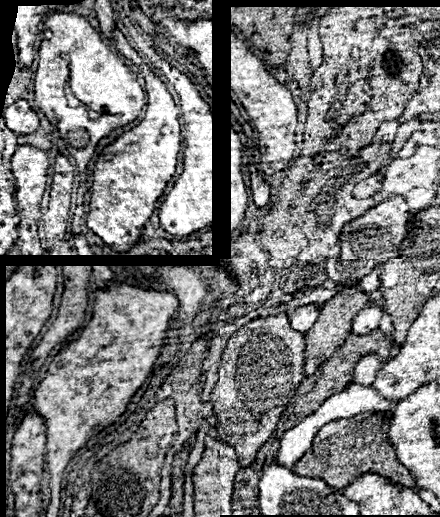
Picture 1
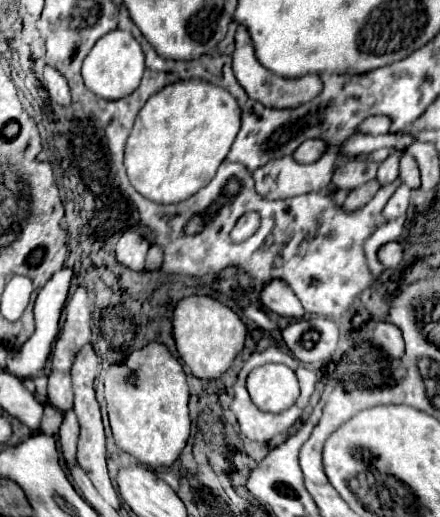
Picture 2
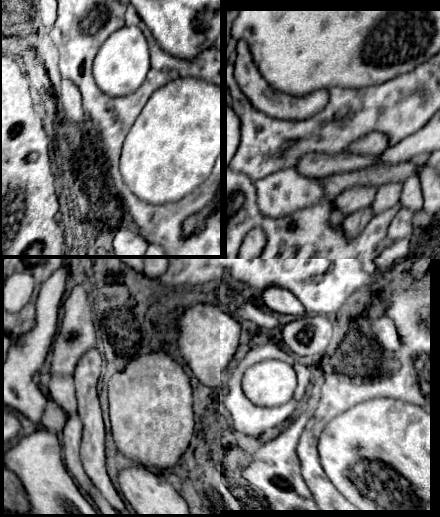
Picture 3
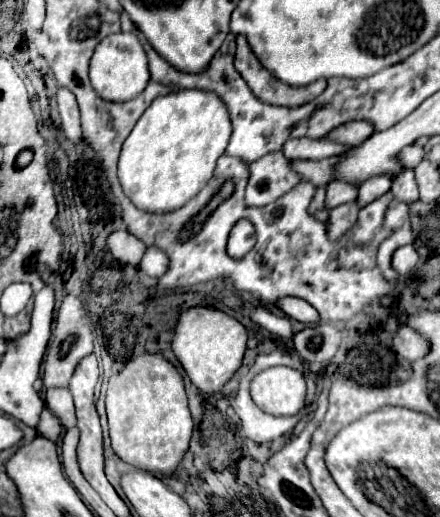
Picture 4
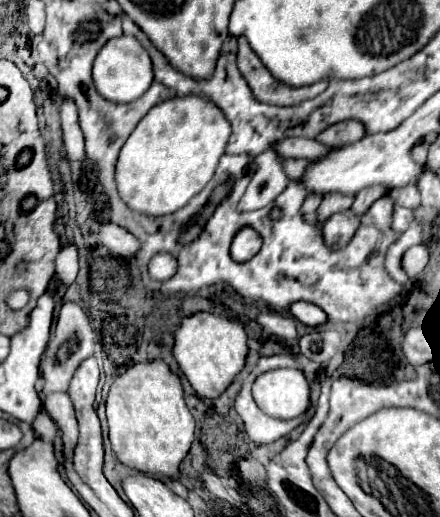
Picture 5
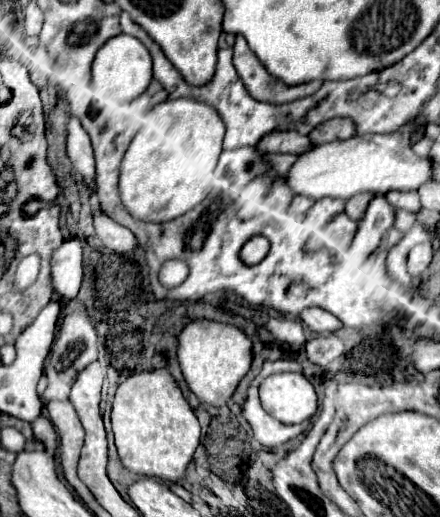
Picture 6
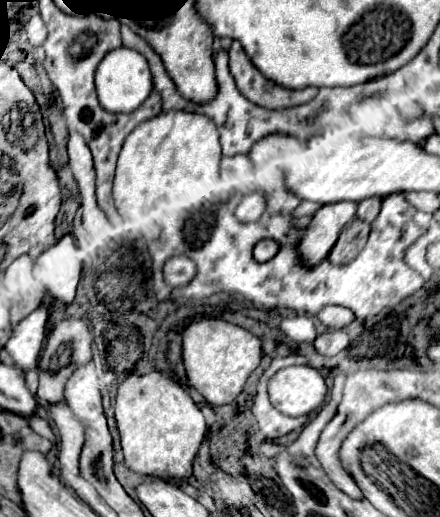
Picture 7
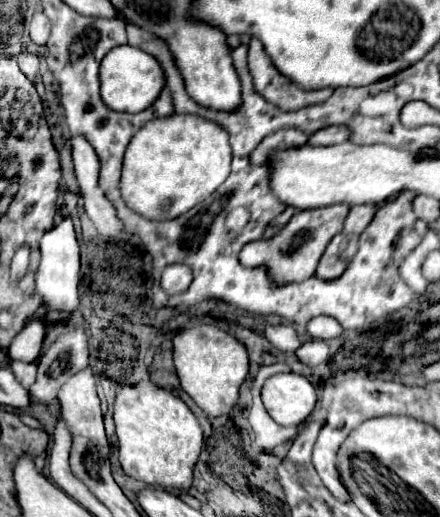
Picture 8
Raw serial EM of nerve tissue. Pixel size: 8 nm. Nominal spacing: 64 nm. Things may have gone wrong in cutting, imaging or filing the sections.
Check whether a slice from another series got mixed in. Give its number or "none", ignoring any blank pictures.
1

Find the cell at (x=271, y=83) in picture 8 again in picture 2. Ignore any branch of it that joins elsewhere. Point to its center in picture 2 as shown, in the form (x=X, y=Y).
(x=272, y=91)

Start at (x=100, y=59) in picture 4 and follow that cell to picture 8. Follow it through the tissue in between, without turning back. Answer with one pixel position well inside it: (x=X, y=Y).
(x=130, y=79)

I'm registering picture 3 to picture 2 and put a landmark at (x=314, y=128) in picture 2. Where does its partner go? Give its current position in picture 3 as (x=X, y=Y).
(x=320, y=142)

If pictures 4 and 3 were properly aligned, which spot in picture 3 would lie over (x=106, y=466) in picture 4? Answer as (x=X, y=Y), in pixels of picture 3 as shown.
(x=106, y=463)

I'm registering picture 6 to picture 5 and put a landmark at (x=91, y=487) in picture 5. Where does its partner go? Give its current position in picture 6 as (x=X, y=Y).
(x=95, y=490)

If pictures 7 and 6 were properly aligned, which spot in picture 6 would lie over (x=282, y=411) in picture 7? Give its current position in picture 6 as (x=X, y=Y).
(x=277, y=421)

